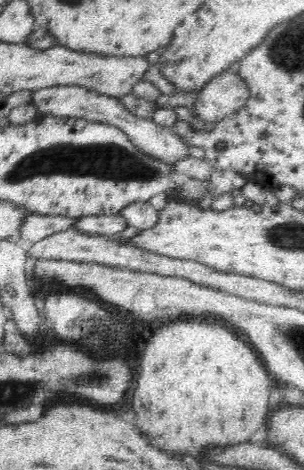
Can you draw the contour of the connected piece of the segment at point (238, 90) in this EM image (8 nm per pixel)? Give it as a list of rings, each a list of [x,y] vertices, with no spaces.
[[[236,68],[222,71],[197,92],[193,110],[198,124],[226,119],[240,110],[249,96],[250,89]]]

